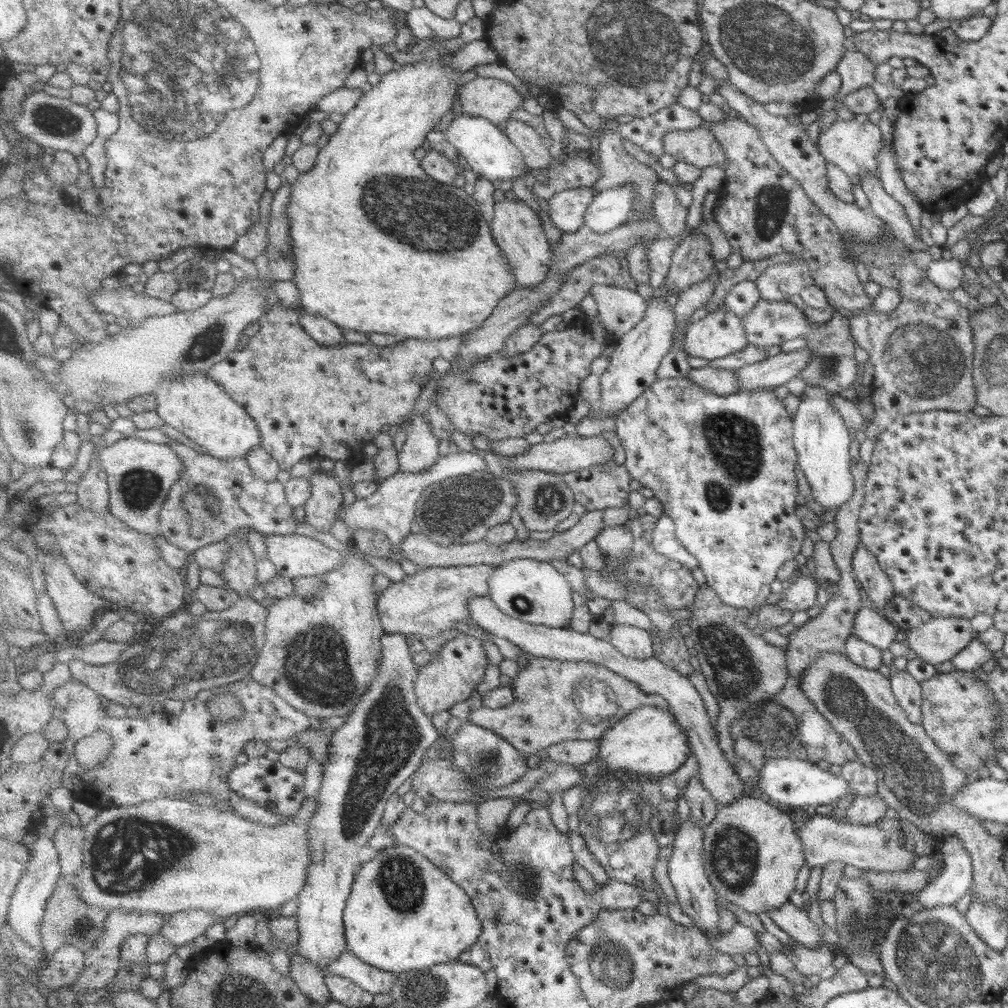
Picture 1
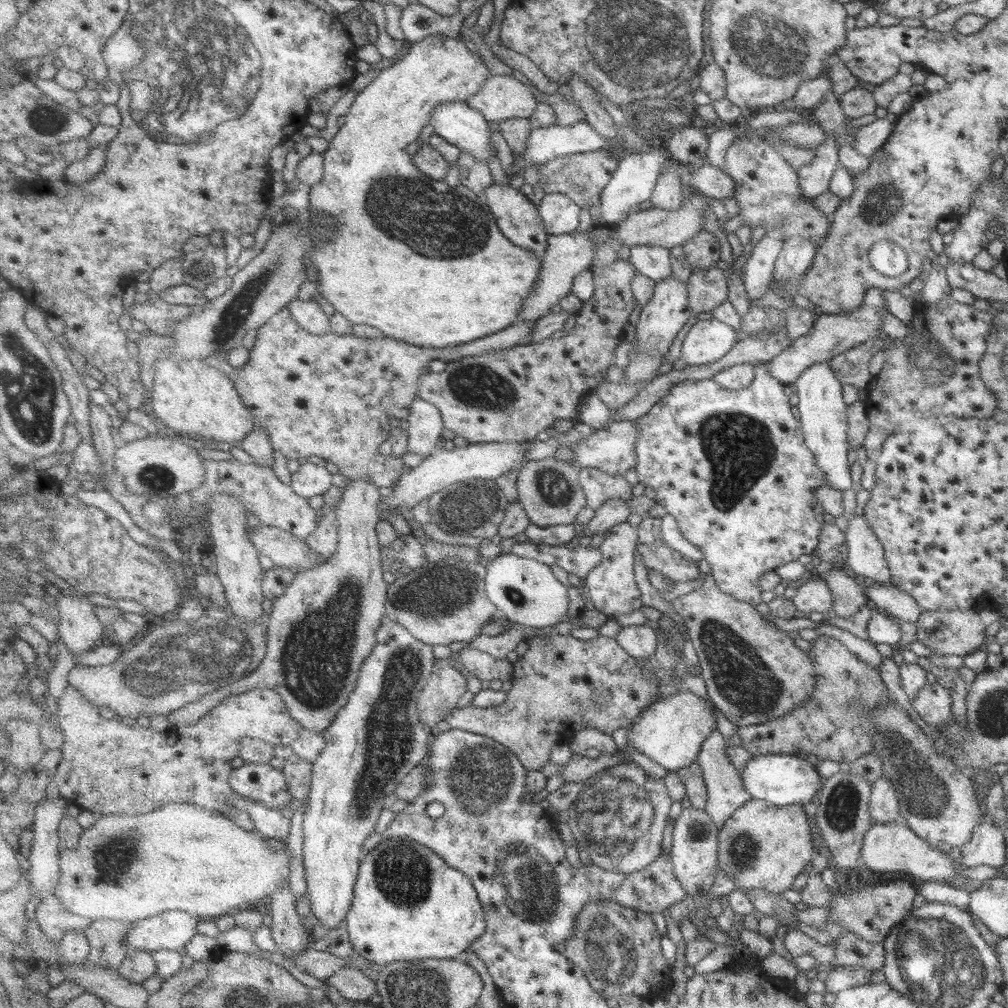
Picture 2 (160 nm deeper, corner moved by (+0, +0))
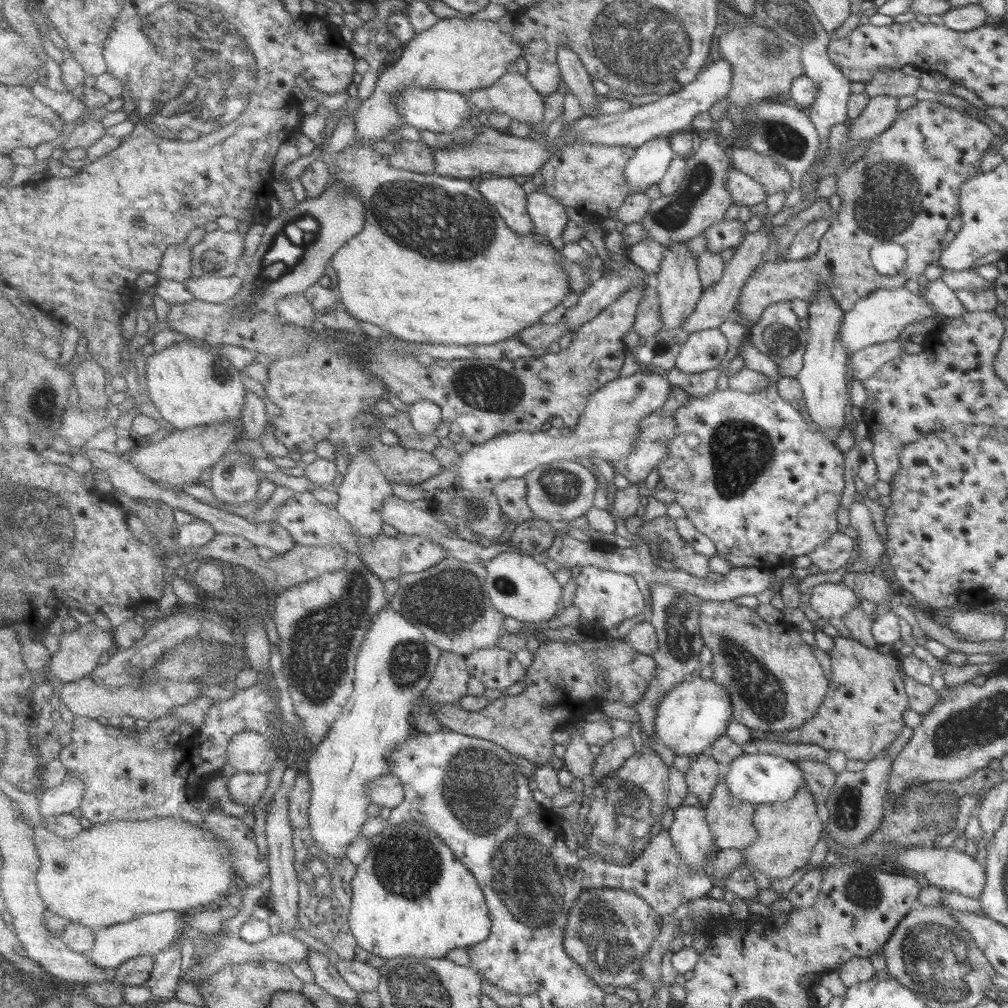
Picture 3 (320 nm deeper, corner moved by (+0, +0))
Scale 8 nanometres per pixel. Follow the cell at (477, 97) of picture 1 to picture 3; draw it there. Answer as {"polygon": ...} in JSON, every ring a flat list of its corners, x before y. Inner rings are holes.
{"polygon":[[510,72,494,86,471,92,477,110,496,110,522,123,538,124,546,118,543,94,530,82,527,75]]}

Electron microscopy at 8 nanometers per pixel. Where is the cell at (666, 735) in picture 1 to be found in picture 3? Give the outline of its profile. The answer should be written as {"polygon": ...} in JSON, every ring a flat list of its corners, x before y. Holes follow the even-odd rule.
{"polygon":[[695,677,687,679,670,691,659,706,656,723,657,738,676,752,692,761,710,751,711,746,728,732,735,718,734,701,730,691,713,679]]}

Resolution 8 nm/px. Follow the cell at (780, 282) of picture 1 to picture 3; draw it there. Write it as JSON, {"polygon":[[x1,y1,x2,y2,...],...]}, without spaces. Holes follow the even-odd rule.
{"polygon":[[819,218,797,230,794,240,786,251,786,261,802,260,816,254,819,248,819,240,826,234,830,225,831,220]]}

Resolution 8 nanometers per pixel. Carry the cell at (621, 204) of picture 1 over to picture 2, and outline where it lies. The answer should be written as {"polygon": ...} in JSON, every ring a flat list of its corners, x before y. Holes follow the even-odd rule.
{"polygon":[[666,147,658,148,654,152,644,152,635,154,629,152,621,159,621,166,614,176,613,181,606,187,602,193,602,205,599,207,603,210,603,218,598,224,604,224,616,228,624,222,632,212,638,210,643,202,650,201,653,198,654,191,658,187,658,181,662,174,662,165,666,161,671,161,672,157,667,153]]}

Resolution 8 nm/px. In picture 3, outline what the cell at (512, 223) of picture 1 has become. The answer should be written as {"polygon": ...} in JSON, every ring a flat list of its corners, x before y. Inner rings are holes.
{"polygon":[[491,176,481,182,480,191,518,234,531,235,537,232,537,223,529,211,529,195,522,184,510,177]]}

